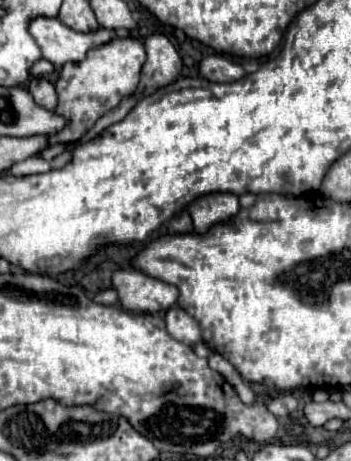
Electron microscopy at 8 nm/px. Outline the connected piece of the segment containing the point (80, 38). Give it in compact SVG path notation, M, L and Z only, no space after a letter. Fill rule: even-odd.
M38 16L30 20L30 34L42 50L42 58L60 68L66 62L80 62L86 58L86 50L110 42L116 34L112 30L100 28L96 32L76 32L64 26L58 18Z

